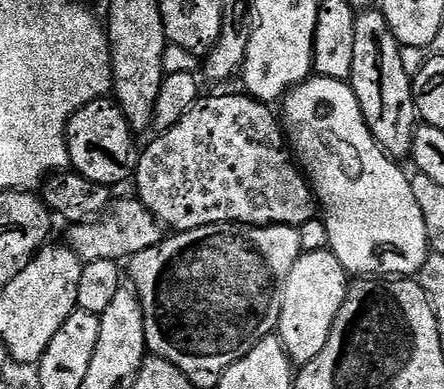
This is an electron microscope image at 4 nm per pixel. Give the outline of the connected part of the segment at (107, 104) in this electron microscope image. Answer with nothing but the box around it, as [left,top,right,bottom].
[67,98,140,186]

